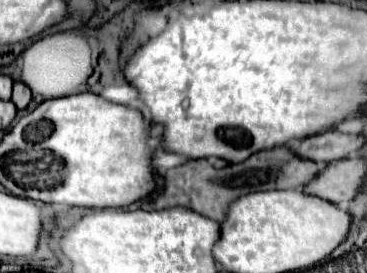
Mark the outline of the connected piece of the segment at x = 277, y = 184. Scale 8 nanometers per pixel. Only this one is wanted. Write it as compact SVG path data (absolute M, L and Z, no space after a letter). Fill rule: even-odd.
M276 146L272 150L262 150L252 154L246 162L228 164L224 170L216 170L208 160L190 160L184 166L172 168L166 172L166 190L150 204L142 204L144 210L162 210L172 206L186 206L192 208L212 220L222 222L226 218L230 202L236 198L260 192L260 190L292 190L302 188L308 182L316 180L322 172L324 164L316 164L312 160L300 158L290 146Z

